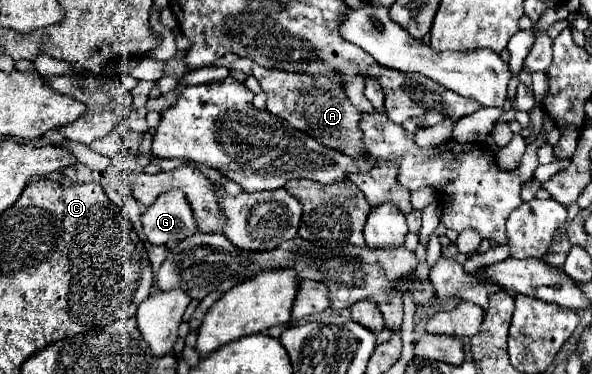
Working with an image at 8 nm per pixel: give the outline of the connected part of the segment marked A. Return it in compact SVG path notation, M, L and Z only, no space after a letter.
M252 64L252 76L258 80L268 96L268 112L286 120L294 130L300 130L322 146L340 150L348 156L362 158L364 142L360 134L360 114L348 100L344 86L336 78L308 78L308 74L288 74L284 70L272 70Z

